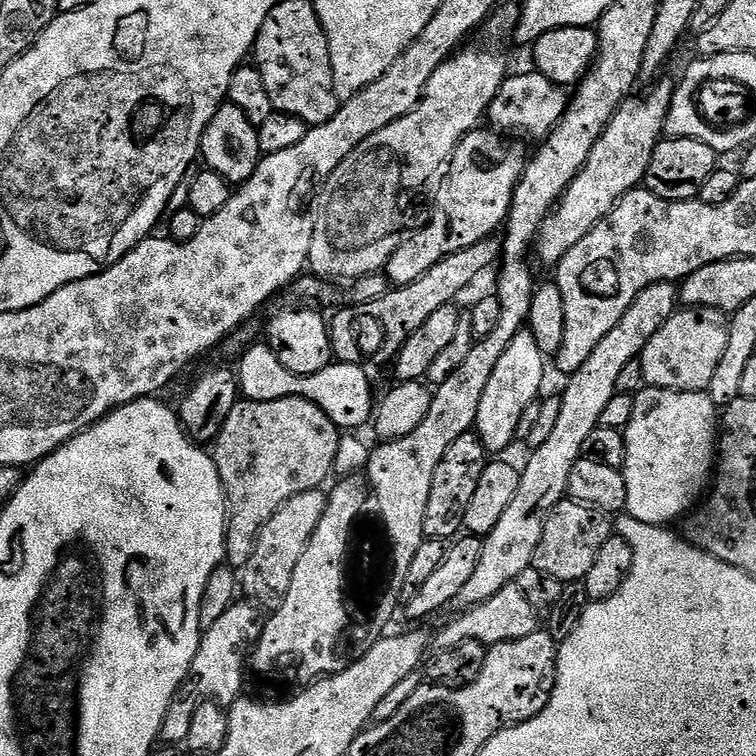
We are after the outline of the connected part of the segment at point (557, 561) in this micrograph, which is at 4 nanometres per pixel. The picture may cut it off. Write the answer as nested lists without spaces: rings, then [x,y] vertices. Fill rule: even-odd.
[[[565,498],[548,515],[548,521],[542,530],[542,542],[538,542],[538,550],[534,550],[532,567],[542,570],[542,574],[550,574],[550,578],[565,582],[583,581],[584,576],[590,574],[590,566],[594,566],[602,545],[612,535],[614,520],[609,513]]]

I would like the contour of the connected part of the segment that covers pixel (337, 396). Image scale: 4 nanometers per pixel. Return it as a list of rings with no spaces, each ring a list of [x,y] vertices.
[[[260,342],[250,347],[236,366],[237,380],[241,395],[258,402],[277,401],[286,397],[305,397],[314,402],[337,428],[354,432],[367,421],[371,421],[375,411],[376,398],[372,396],[372,386],[361,365],[333,362],[319,371],[318,374],[300,376],[282,366],[277,355],[267,343]]]

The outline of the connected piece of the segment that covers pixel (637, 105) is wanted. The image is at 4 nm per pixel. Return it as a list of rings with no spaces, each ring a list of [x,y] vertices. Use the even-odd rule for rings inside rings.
[[[655,81],[644,96],[635,95],[625,100],[614,118],[594,144],[590,157],[567,188],[560,203],[540,227],[534,245],[536,255],[549,266],[559,264],[562,257],[573,249],[593,229],[598,221],[609,215],[626,193],[637,187],[649,168],[650,158],[663,139],[665,122],[673,102],[675,83]]]

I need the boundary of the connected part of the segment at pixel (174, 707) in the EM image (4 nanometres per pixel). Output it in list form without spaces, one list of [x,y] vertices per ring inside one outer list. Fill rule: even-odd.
[[[237,602],[230,606],[230,610],[226,610],[226,614],[222,614],[222,618],[218,618],[218,622],[214,622],[214,626],[210,626],[209,628],[203,629],[200,645],[198,646],[198,654],[194,658],[194,662],[192,663],[192,668],[188,671],[188,678],[184,681],[183,684],[180,685],[180,689],[176,692],[176,697],[172,699],[170,702],[170,706],[166,710],[166,718],[162,722],[162,730],[160,731],[160,740],[163,741],[165,745],[168,746],[180,746],[185,743],[188,739],[188,735],[190,734],[190,722],[194,719],[194,710],[198,710],[198,706],[200,704],[207,704],[209,701],[222,704],[225,706],[231,706],[236,703],[237,700],[241,699],[242,693],[240,692],[244,688],[244,664],[246,668],[246,661],[249,659],[250,653],[253,651],[254,645],[259,641],[260,634],[262,631],[262,612],[259,607],[255,603],[252,602],[244,602],[248,604],[243,604],[243,602]]]

